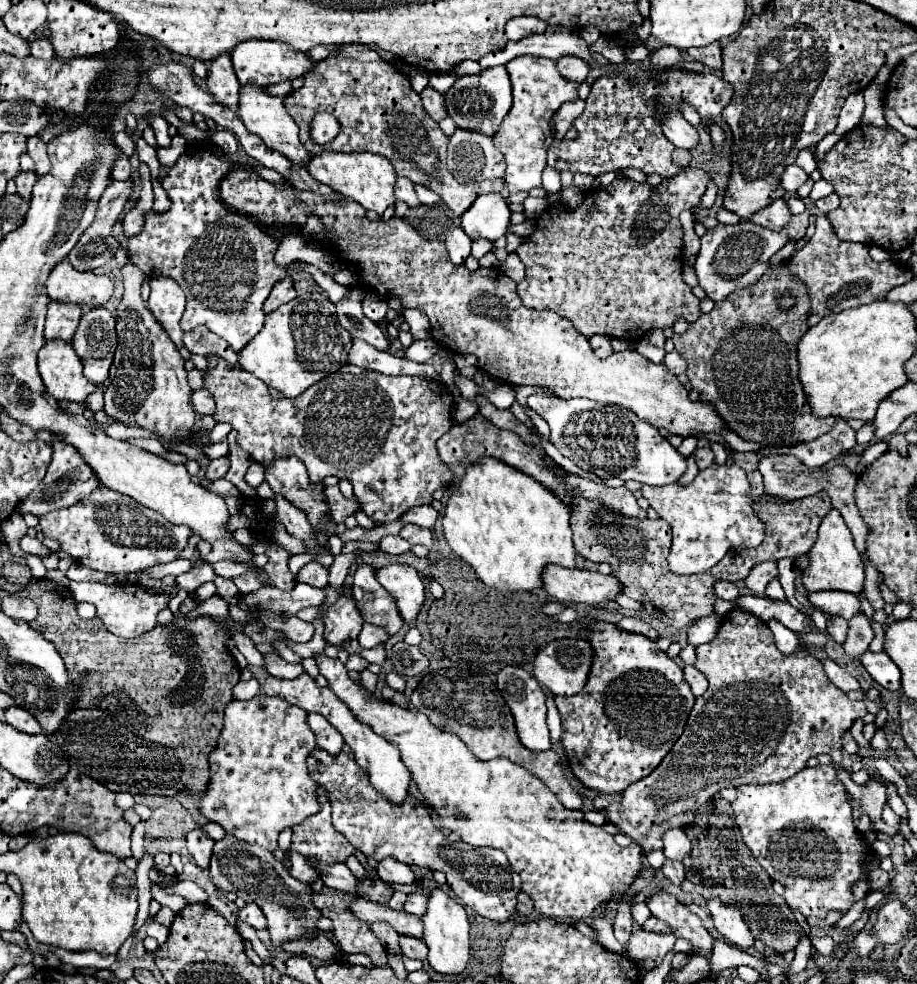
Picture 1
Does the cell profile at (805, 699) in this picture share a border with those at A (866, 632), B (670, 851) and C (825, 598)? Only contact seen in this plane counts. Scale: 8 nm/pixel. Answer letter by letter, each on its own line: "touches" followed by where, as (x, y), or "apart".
A: apart
B: touches (662, 838)
C: apart

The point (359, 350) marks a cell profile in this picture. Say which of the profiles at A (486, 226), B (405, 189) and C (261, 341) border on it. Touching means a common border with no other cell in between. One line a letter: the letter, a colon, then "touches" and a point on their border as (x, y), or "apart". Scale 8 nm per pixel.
A: apart
B: apart
C: touches (348, 351)

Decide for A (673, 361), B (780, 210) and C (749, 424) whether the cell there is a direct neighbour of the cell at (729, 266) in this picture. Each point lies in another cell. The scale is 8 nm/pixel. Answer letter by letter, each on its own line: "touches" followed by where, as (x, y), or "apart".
A: apart
B: touches (769, 228)
C: touches (744, 287)

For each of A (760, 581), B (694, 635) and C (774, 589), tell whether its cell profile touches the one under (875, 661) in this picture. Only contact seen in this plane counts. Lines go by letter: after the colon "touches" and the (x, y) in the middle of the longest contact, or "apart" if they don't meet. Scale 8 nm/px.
A: apart
B: apart
C: apart

